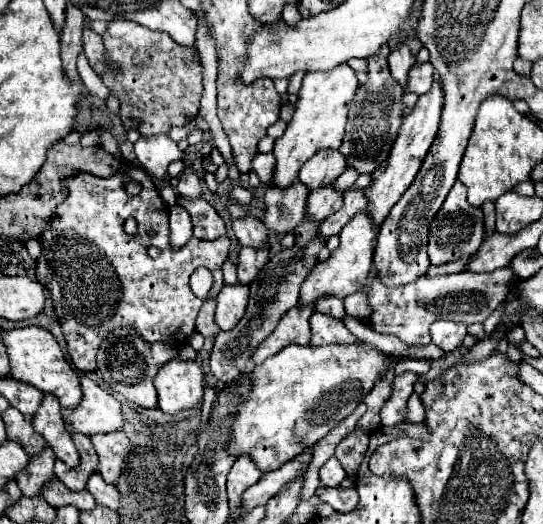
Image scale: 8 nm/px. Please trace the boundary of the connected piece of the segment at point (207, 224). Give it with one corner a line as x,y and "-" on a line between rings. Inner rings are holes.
181,197
177,199
177,203
185,205
185,209
189,211
191,219
193,219
193,233
197,239
217,239
225,235
225,221
217,215
217,211
213,209
211,203
207,203
205,199
199,201
183,201

